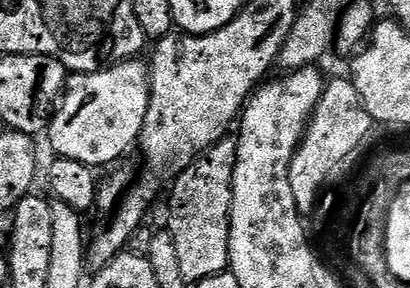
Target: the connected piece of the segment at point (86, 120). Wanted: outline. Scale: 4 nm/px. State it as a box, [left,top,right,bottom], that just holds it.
[46,58,148,167]

